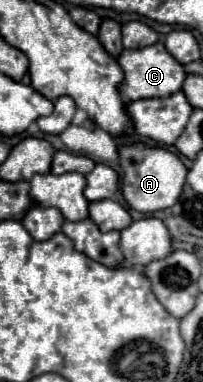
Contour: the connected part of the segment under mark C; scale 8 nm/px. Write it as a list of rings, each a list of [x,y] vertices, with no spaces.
[[[155,43],[149,47],[137,49],[137,51],[123,51],[117,61],[125,71],[125,81],[119,85],[119,91],[127,101],[151,99],[151,97],[169,97],[169,95],[181,91],[183,81],[187,77],[183,65],[167,53],[163,43]]]

